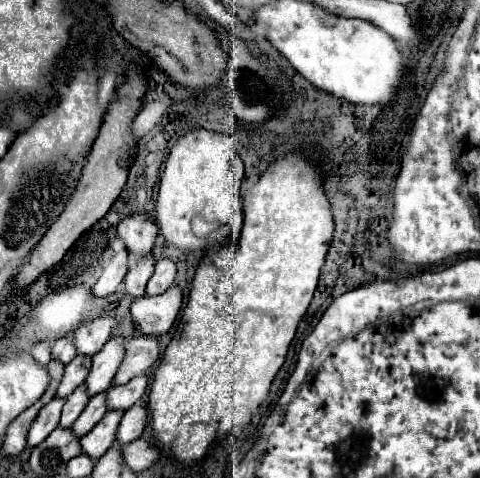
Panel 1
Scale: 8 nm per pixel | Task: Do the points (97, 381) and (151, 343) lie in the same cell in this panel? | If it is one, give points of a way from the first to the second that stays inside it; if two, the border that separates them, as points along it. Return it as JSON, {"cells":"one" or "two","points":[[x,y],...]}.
{"cells":"two","points":[[112,385],[113,379],[115,378],[117,371],[119,370],[121,361],[123,361],[124,359],[126,340]]}

